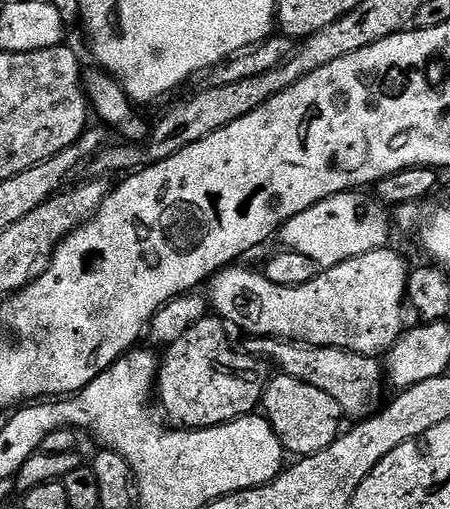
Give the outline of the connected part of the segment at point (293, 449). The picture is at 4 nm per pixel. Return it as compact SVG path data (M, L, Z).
M282 372L276 373L268 381L261 410L274 428L284 451L288 455L295 454L291 456L316 454L329 448L329 444L333 444L339 437L344 425L342 422L345 422L342 408L337 404L337 400L333 400L333 396L329 396L329 392L321 392L321 388L305 384L301 380L293 380L293 376Z

